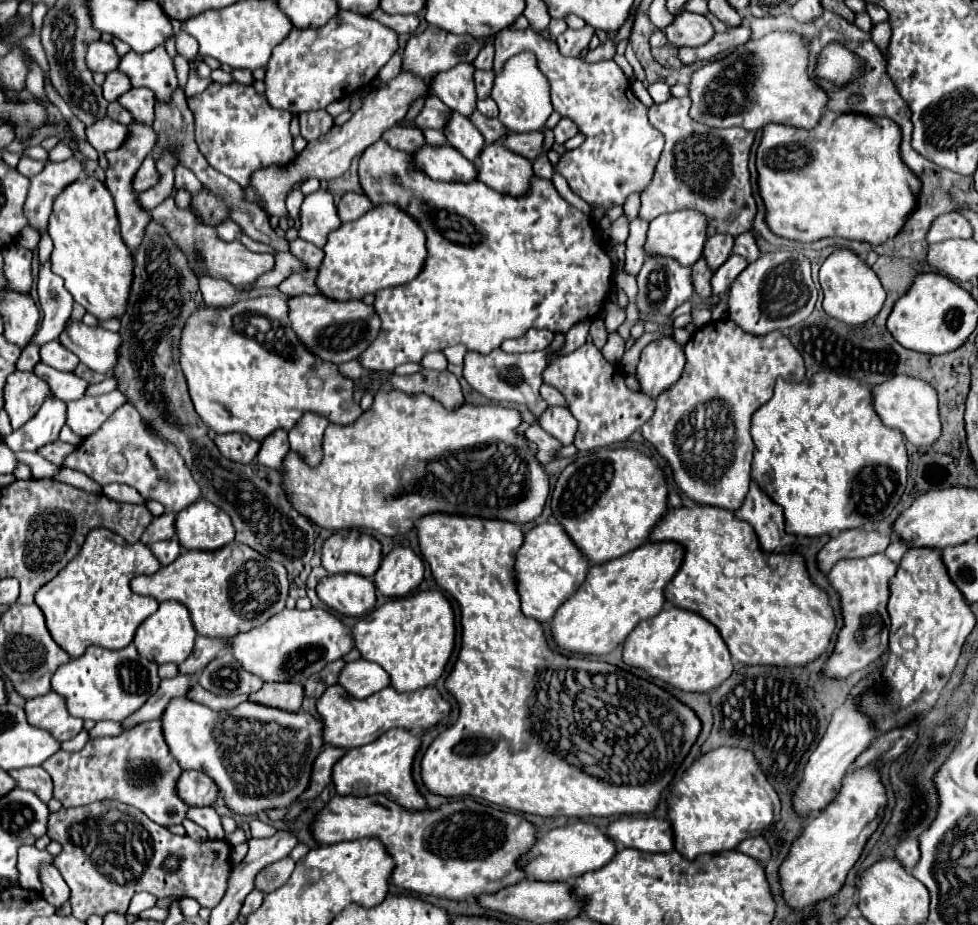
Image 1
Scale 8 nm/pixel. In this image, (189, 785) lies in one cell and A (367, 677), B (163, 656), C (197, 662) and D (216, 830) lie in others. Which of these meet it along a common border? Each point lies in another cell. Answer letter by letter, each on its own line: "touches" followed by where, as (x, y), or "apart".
A: apart
B: apart
C: apart
D: touches (201, 806)

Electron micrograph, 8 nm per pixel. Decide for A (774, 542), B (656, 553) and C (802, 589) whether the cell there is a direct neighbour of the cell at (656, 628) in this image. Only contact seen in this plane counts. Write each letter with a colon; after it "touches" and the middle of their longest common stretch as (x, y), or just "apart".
A: apart
B: touches (642, 621)
C: touches (711, 625)

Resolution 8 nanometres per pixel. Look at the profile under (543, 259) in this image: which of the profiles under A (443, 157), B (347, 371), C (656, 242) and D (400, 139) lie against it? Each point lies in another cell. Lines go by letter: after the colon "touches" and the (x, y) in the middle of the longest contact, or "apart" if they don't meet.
A: touches (436, 179)
B: touches (360, 366)
C: apart
D: touches (394, 147)

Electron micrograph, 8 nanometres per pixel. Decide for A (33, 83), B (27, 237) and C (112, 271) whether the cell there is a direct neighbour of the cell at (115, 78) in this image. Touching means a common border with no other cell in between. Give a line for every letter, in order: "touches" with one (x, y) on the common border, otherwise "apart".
A: apart
B: apart
C: apart

